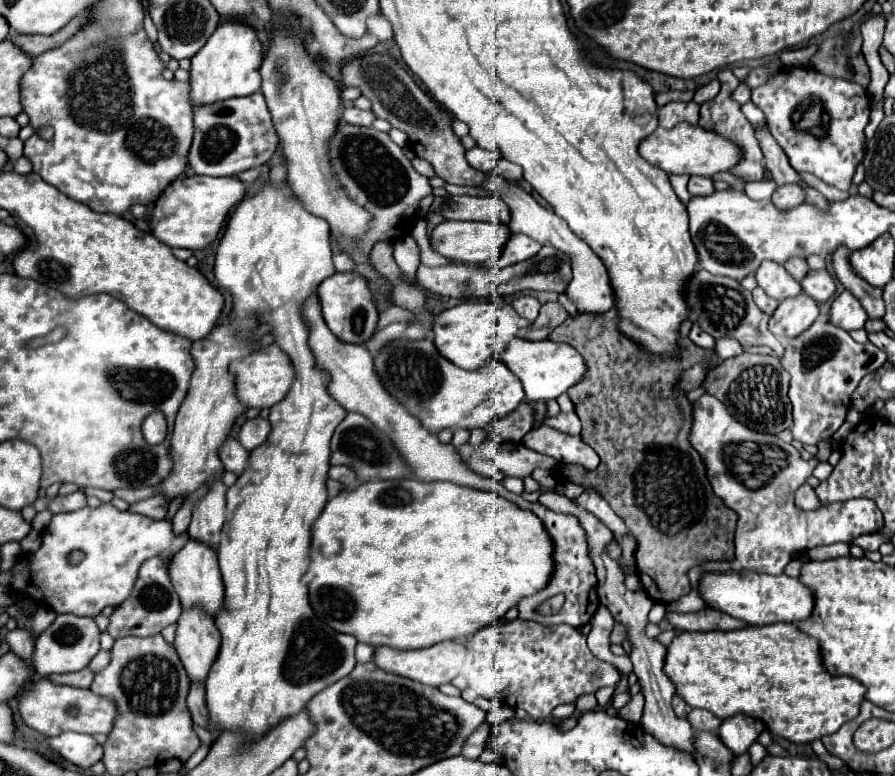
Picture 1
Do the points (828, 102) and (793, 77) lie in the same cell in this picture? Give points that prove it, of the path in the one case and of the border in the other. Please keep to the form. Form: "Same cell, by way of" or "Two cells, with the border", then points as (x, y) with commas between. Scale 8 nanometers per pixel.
Same cell, by way of (830, 103), (827, 94), (806, 88)

